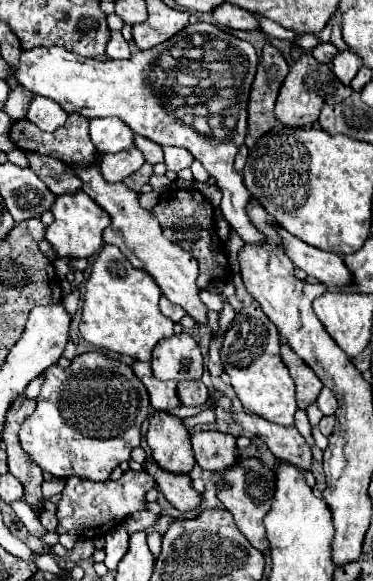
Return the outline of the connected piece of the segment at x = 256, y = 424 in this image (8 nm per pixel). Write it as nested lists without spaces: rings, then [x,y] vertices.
[[[234,412],[234,420],[252,436],[260,438],[278,460],[286,460],[308,472],[312,470],[310,446],[304,442],[302,434],[294,426],[280,426],[244,412]]]

